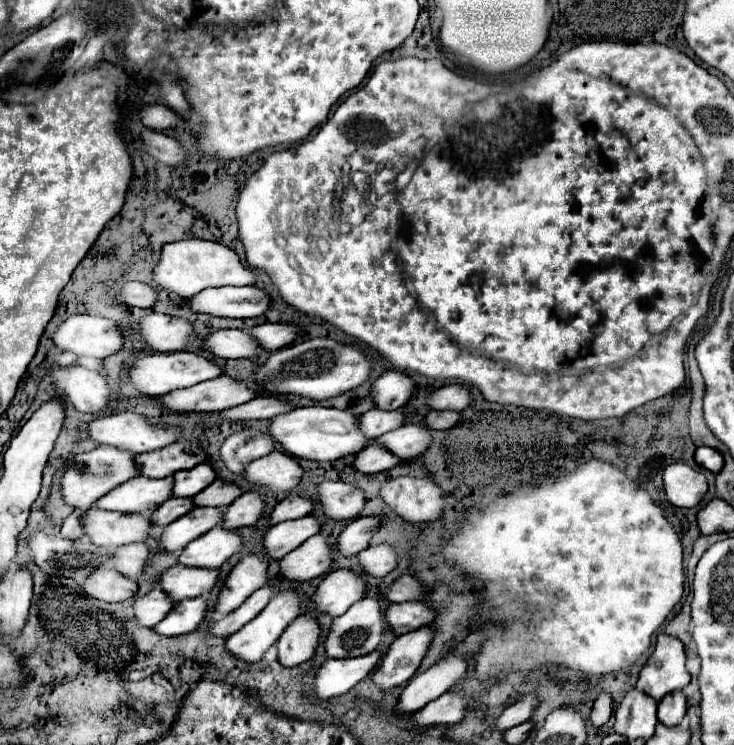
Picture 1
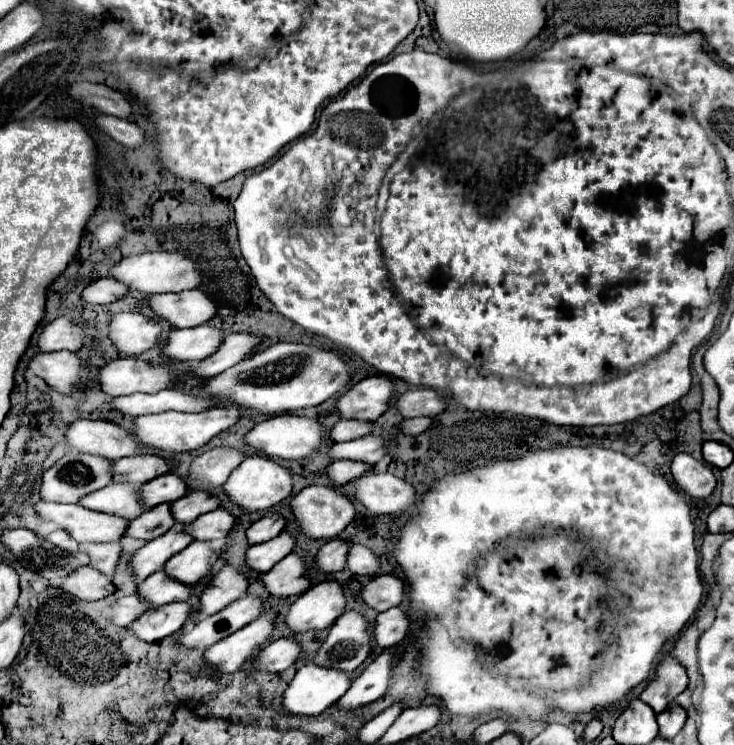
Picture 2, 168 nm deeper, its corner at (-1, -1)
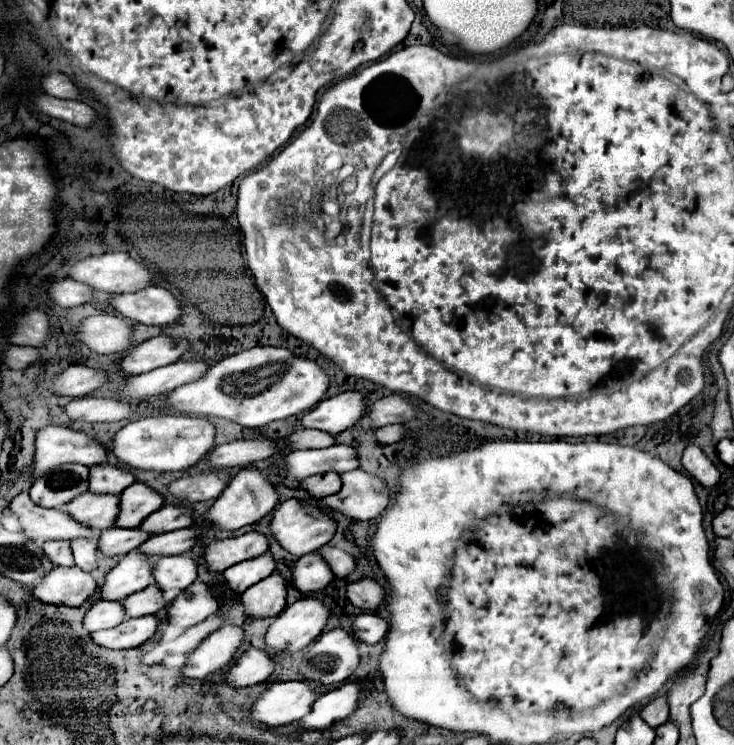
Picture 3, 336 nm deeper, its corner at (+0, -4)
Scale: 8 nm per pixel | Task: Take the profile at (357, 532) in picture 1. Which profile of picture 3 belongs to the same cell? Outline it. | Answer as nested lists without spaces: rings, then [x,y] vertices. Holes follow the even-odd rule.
[[[315,552],[301,556],[291,568],[291,582],[293,582],[293,588],[299,592],[323,590],[333,578],[335,576],[325,564],[325,560]]]

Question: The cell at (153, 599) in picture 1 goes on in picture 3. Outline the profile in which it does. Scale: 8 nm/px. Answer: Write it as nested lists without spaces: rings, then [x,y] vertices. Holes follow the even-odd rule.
[[[97,600],[93,602],[85,616],[83,616],[83,628],[87,632],[103,630],[103,628],[115,628],[125,620],[125,612],[119,602],[109,602],[109,600]]]

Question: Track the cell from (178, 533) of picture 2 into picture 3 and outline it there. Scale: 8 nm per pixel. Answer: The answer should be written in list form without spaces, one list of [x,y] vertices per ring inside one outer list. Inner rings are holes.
[[[133,550],[125,554],[119,564],[107,572],[105,584],[101,586],[103,600],[123,600],[129,594],[153,584],[151,558]]]

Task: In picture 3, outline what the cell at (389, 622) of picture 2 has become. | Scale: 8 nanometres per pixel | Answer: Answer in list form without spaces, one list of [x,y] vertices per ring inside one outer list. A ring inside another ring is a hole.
[[[357,614],[351,618],[351,632],[359,642],[365,644],[377,644],[385,638],[389,630],[389,624],[377,616],[377,614]]]

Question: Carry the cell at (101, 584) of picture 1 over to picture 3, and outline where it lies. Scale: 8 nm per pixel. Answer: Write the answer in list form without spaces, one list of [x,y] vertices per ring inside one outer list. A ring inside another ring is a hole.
[[[53,568],[41,584],[31,588],[31,594],[43,604],[65,604],[81,606],[97,588],[97,582],[91,574],[73,568]]]

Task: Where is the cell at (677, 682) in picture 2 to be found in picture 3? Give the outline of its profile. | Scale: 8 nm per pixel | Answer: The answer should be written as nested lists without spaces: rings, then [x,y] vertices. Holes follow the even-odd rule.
[[[657,696],[653,702],[649,702],[649,704],[641,710],[641,718],[643,718],[651,728],[657,728],[657,726],[665,724],[665,722],[669,720],[667,698],[665,698],[665,696]]]

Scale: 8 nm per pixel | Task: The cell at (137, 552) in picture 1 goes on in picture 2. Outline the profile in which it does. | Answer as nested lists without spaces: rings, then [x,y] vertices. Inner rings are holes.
[[[92,543],[84,545],[84,551],[90,555],[92,567],[106,573],[114,575],[120,555],[122,555],[122,545],[120,543]]]

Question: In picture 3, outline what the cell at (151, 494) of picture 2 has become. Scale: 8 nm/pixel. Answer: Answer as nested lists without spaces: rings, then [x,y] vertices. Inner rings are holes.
[[[133,482],[125,492],[119,496],[119,514],[117,514],[117,528],[137,528],[151,512],[163,506],[163,496],[157,494],[143,482]]]

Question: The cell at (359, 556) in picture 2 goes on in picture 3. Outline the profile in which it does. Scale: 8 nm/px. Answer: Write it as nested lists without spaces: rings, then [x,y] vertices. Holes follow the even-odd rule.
[[[325,544],[325,548],[317,550],[319,556],[327,562],[327,566],[333,570],[333,574],[337,578],[347,578],[351,574],[351,570],[355,568],[355,562],[351,558],[351,554],[339,550],[339,548],[331,548]]]

